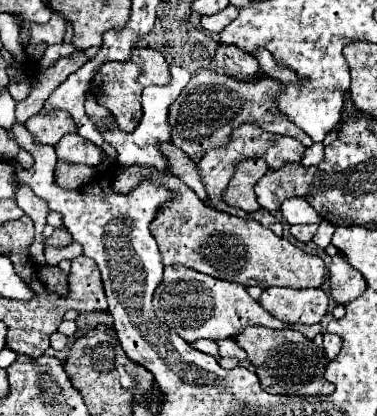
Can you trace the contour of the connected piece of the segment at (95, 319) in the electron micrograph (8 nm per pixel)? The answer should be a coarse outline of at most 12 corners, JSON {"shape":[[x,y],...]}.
{"shape":[[108,311],[80,313],[76,319],[76,337],[94,329],[96,325],[112,327]]}

